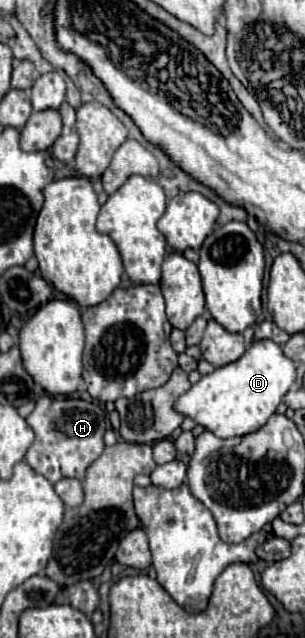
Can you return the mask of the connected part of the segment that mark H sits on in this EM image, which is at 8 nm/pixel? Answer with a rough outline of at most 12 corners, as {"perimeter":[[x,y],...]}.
{"perimeter":[[40,396],[26,462],[52,484],[84,480],[104,450],[98,402]]}

